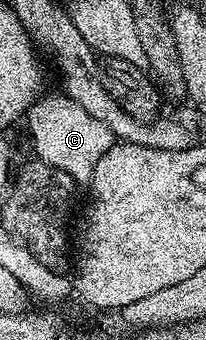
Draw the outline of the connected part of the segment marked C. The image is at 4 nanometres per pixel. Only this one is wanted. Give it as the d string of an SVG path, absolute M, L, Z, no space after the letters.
M62 93L46 95L36 99L25 116L27 131L31 134L31 147L35 150L34 158L48 167L65 172L80 184L90 184L97 161L101 161L101 157L105 157L111 148L111 131L104 123L97 121L97 117L89 117L89 113L85 113L85 109L81 109L81 105L69 96Z

